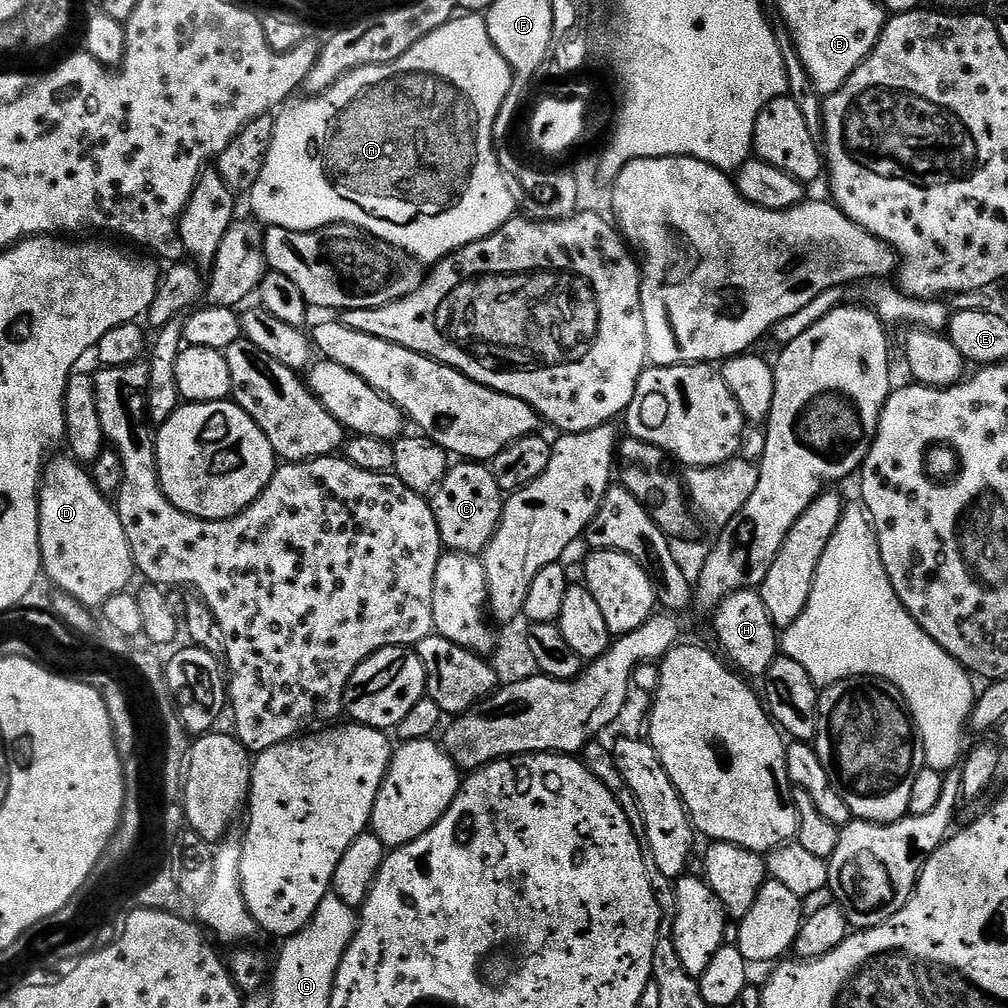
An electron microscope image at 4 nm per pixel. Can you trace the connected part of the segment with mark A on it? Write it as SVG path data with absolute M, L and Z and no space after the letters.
M480 14L457 15L442 26L438 26L438 30L426 34L422 42L414 42L414 46L410 46L410 50L406 50L402 58L389 64L362 66L358 70L348 72L338 82L334 82L330 90L320 92L317 96L308 96L303 98L304 100L297 99L295 101L297 104L293 108L285 107L275 117L274 142L270 142L270 154L266 154L266 166L262 166L262 175L250 194L252 212L257 216L253 217L261 225L295 232L317 232L319 228L328 228L332 224L353 224L354 227L361 228L379 240L392 244L405 256L411 256L413 260L424 266L434 265L439 260L445 260L449 254L459 248L465 248L467 244L493 236L507 220L517 215L516 196L512 193L510 186L512 184L508 176L500 168L495 136L495 120L513 87L513 70L491 41L485 17Z

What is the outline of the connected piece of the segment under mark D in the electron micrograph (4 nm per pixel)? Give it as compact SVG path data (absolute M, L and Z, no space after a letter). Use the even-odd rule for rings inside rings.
M64 456L47 461L40 481L42 572L63 595L74 598L84 608L100 610L114 594L129 591L136 563L115 503L99 492L87 467Z

